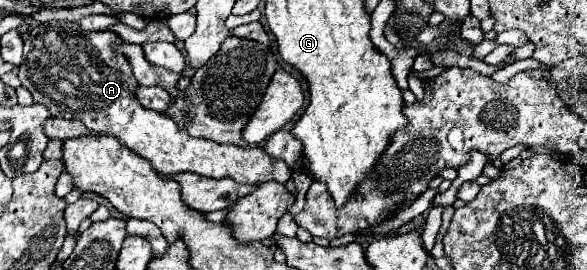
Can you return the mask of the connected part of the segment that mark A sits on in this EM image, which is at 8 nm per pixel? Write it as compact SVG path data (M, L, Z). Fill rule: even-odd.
M55 21L55 23L41 23L37 25L29 37L25 39L25 51L23 51L23 63L19 65L19 81L23 87L27 87L33 93L35 103L45 105L53 117L63 117L63 119L77 119L81 121L89 131L97 135L113 135L117 137L123 145L127 145L131 151L135 151L139 157L145 157L153 163L153 167L163 173L163 175L175 175L175 173L197 173L203 177L231 177L239 183L265 183L265 181L279 181L287 183L291 169L283 161L275 161L263 153L261 147L251 147L243 149L237 145L219 145L209 139L197 139L191 137L187 129L179 127L169 115L157 113L153 109L145 109L137 97L137 81L131 71L129 59L115 51L113 47L119 45L123 39L113 33L113 31L99 31L85 35L79 23L71 21Z

